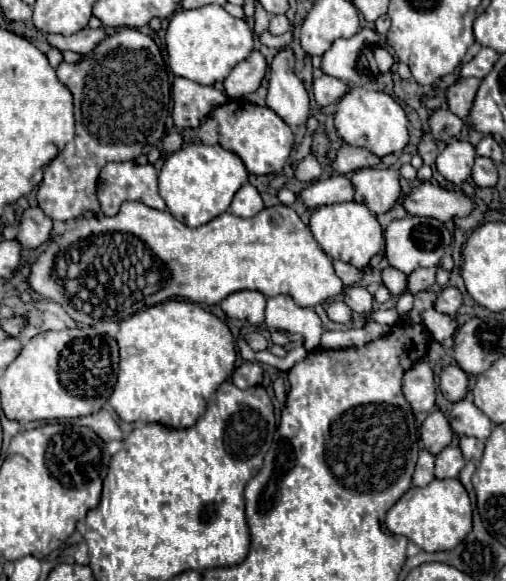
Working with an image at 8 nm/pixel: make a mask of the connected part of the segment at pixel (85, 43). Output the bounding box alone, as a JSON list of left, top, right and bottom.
[47,26,107,54]

